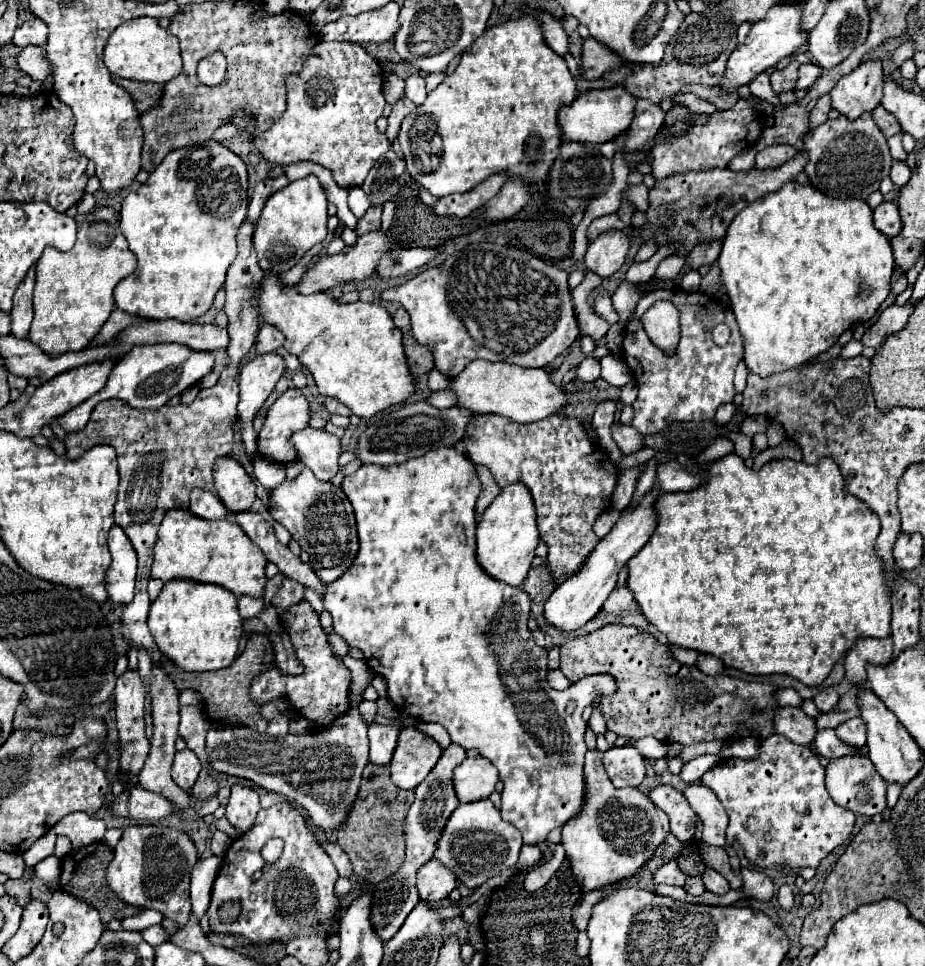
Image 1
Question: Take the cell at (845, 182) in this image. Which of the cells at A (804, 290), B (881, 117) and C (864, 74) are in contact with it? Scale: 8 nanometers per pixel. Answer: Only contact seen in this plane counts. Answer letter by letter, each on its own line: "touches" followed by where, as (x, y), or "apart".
A: touches (833, 197)
B: touches (877, 125)
C: touches (856, 118)

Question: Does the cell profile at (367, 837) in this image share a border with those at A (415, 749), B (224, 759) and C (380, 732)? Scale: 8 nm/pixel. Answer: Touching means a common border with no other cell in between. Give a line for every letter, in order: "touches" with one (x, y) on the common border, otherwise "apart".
A: touches (395, 783)
B: touches (346, 820)
C: touches (378, 763)

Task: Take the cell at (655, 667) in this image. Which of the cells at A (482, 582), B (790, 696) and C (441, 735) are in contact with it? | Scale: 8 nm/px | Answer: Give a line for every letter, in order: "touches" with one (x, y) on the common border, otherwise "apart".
A: touches (598, 674)
B: touches (775, 697)
C: apart

